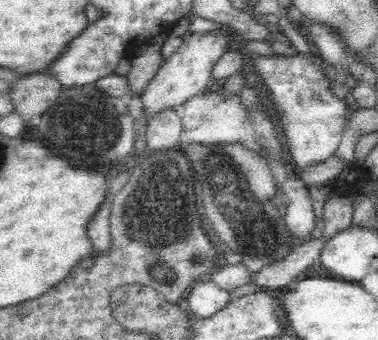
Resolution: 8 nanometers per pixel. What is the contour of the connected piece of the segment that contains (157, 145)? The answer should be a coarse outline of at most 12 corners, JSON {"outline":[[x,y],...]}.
{"outline":[[178,109],[147,119],[146,151],[181,146]]}

